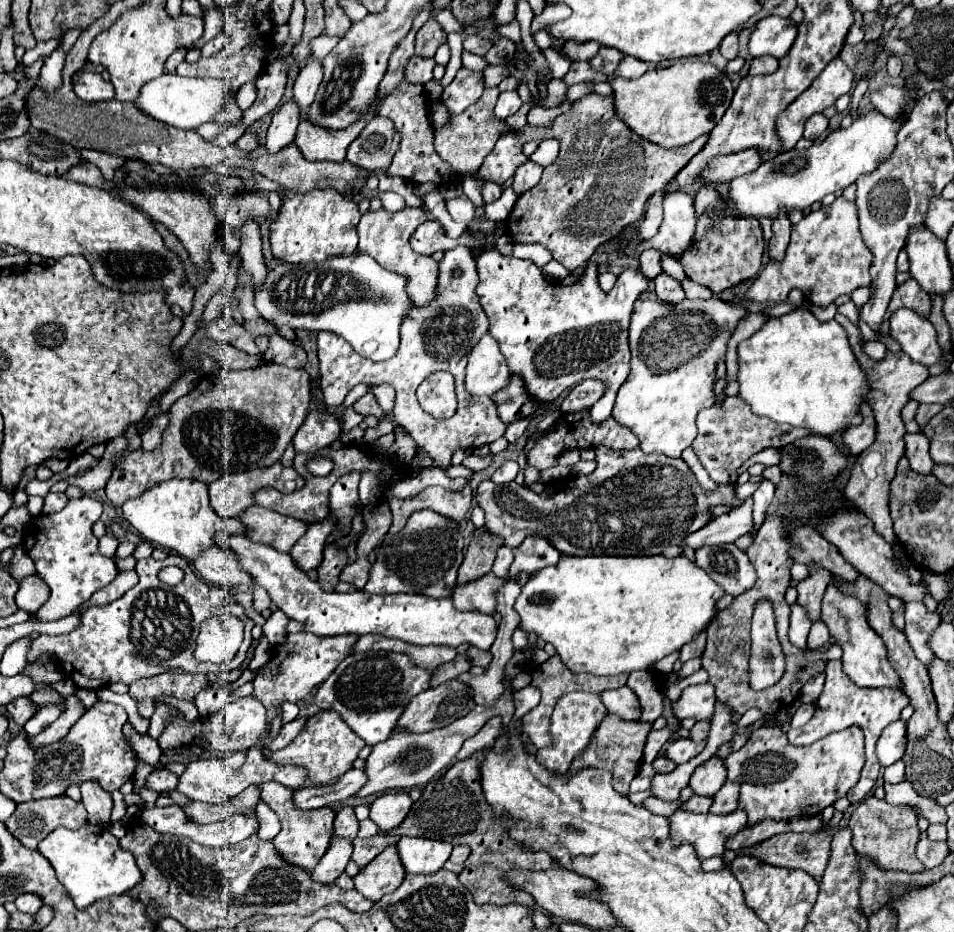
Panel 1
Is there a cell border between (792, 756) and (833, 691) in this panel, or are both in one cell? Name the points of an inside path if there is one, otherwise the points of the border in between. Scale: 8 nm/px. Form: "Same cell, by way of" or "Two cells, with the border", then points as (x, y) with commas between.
Two cells, with the border (786, 733), (788, 741), (792, 745), (806, 746), (823, 739), (826, 735), (843, 731), (855, 725), (863, 731), (865, 744)

